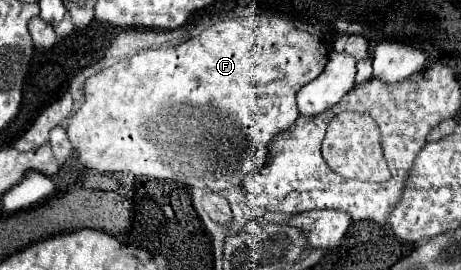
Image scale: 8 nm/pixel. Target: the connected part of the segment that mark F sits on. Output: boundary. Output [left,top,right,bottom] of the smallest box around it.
[68,17,328,225]

